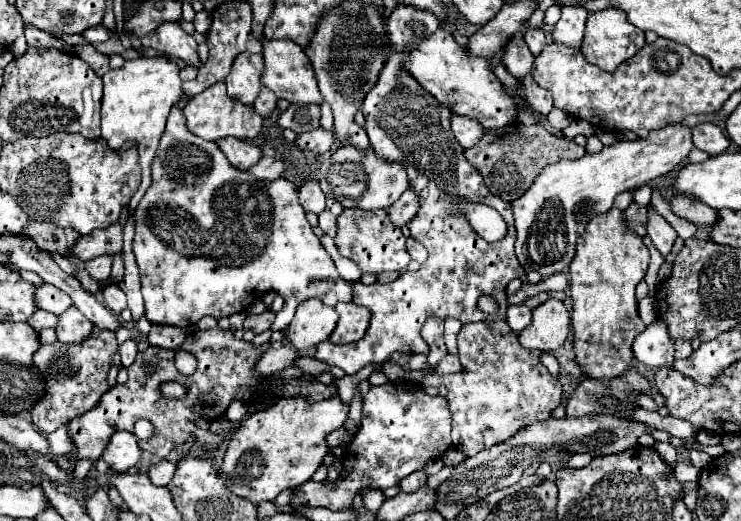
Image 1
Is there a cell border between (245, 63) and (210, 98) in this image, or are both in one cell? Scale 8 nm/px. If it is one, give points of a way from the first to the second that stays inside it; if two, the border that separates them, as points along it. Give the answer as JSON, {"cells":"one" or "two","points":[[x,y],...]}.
{"cells":"two","points":[[224,82],[224,84],[226,85],[227,95],[231,99],[236,99],[241,103],[253,106]]}

